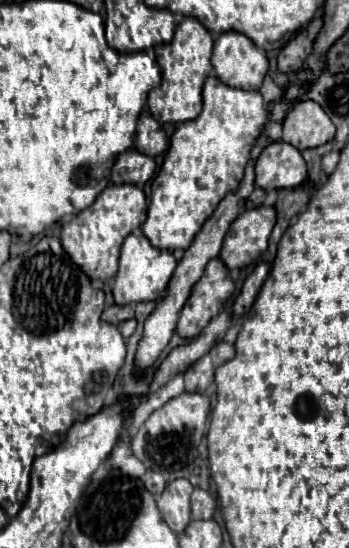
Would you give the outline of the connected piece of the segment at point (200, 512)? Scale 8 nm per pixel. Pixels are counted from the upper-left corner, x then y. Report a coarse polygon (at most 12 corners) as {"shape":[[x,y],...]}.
{"shape":[[206,490],[192,492],[192,520],[210,520],[216,500]]}

